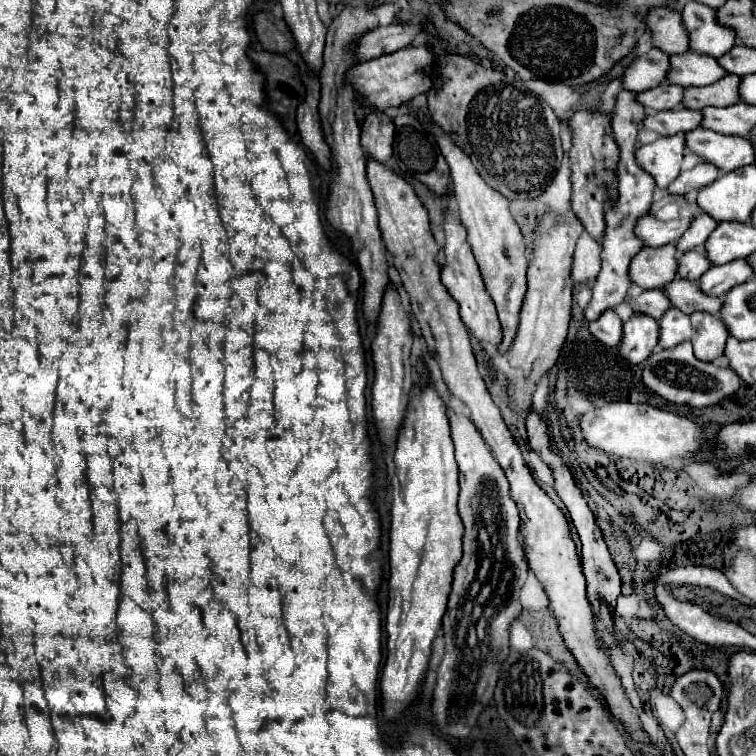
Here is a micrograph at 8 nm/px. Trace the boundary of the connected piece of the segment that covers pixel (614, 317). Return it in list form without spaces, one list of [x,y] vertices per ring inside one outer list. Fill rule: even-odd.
[[[605,311],[599,319],[589,323],[589,331],[599,343],[607,347],[617,347],[623,335],[623,321],[615,311]]]

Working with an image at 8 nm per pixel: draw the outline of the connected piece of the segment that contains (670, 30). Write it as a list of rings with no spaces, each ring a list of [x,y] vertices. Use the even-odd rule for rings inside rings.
[[[653,7],[643,15],[643,21],[651,31],[653,47],[661,49],[667,55],[687,51],[689,37],[681,23],[679,11],[671,11],[667,7]],[[679,47],[685,47],[685,49],[679,49]]]

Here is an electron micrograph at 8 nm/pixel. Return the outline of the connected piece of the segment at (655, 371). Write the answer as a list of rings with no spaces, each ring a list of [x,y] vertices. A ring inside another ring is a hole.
[[[689,341],[665,351],[651,353],[649,359],[641,363],[641,381],[647,389],[657,393],[659,397],[689,407],[709,407],[713,403],[719,403],[721,399],[733,395],[743,385],[739,375],[729,367],[719,363],[699,361],[693,355],[693,347]]]

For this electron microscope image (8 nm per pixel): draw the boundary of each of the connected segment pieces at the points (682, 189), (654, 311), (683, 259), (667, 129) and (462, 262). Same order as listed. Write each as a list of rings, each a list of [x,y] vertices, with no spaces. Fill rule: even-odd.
[[[686,150],[684,158],[689,158],[689,168],[681,169],[679,177],[671,183],[671,187],[667,187],[667,193],[687,195],[689,191],[701,189],[701,187],[713,183],[715,177],[719,177],[719,169],[715,169],[713,165],[709,165],[691,151]]]
[[[649,289],[649,291],[643,291],[639,297],[633,297],[631,307],[633,307],[633,313],[649,315],[659,321],[661,315],[671,307],[671,301],[661,289]]]
[[[691,249],[679,257],[677,275],[689,281],[697,281],[709,267],[711,263],[707,261],[707,255],[701,249]]]
[[[669,109],[669,111],[657,111],[655,115],[647,115],[641,123],[641,127],[655,131],[659,135],[675,135],[675,133],[687,133],[701,125],[701,113],[691,109]]]
[[[445,209],[443,213],[445,213],[445,219],[443,219],[443,231],[445,231],[445,249],[443,249],[443,253],[445,253],[445,265],[441,269],[441,281],[447,287],[449,295],[459,303],[461,321],[473,333],[473,337],[477,341],[481,341],[481,343],[499,345],[501,343],[499,319],[495,315],[495,305],[491,303],[491,299],[487,297],[487,291],[483,287],[483,277],[479,275],[479,267],[475,263],[471,245],[467,243],[467,229],[459,221],[459,217],[451,215],[449,209]]]

